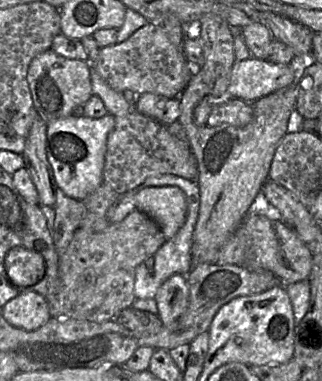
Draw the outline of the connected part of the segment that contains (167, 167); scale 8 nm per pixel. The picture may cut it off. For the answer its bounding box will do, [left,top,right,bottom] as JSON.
[103,111,197,195]

